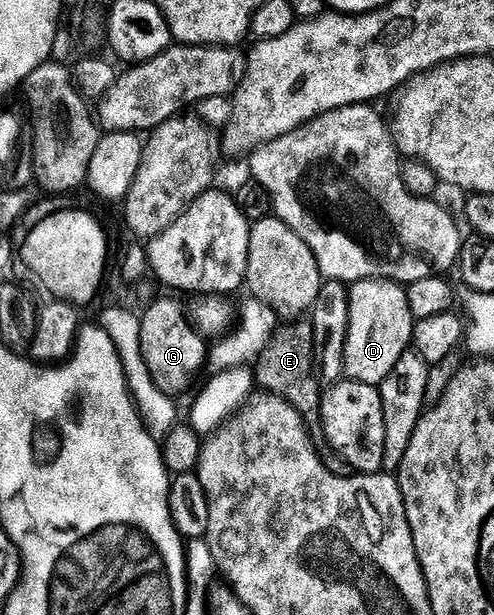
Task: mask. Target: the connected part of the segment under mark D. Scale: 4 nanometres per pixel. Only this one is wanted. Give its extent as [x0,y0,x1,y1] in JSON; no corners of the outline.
[343,277,416,387]

